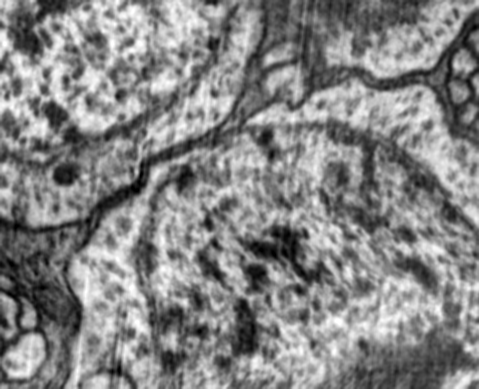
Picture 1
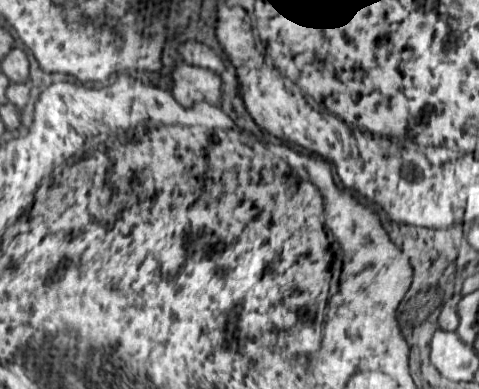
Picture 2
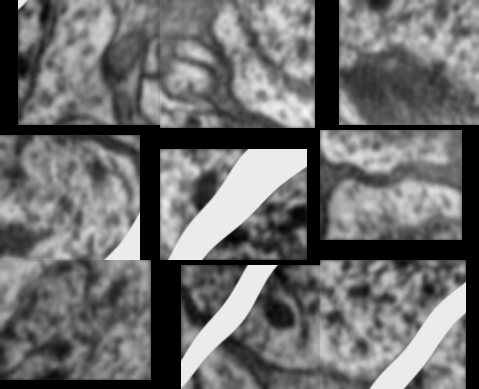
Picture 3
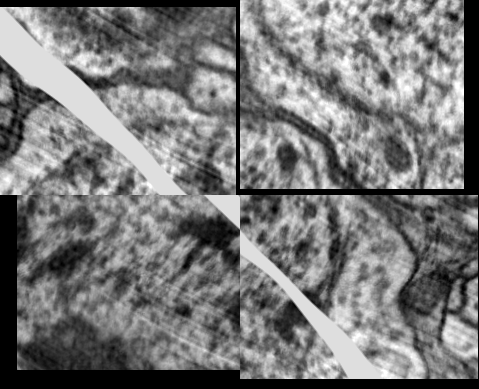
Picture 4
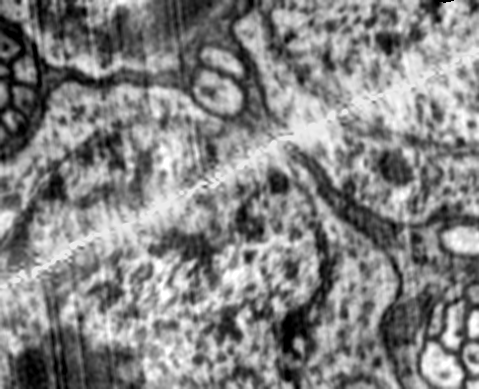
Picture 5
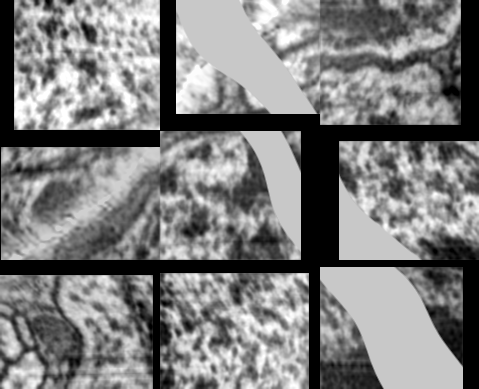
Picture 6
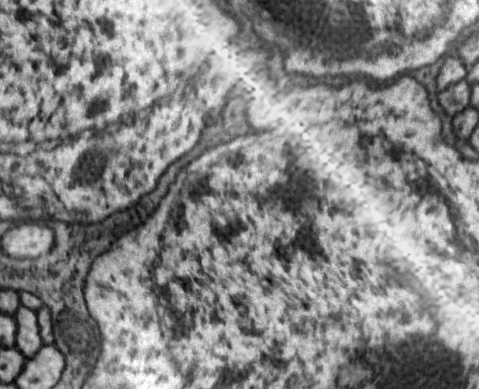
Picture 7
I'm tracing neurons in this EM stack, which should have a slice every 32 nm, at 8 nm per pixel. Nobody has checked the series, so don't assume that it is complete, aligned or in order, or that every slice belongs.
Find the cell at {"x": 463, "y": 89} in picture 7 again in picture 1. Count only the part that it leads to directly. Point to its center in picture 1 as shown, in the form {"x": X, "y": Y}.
{"x": 461, "y": 93}

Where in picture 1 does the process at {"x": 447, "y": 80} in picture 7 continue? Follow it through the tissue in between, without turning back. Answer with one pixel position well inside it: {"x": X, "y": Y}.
{"x": 463, "y": 65}

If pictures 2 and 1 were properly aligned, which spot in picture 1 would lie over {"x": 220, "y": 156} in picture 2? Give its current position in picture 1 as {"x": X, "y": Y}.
{"x": 258, "y": 156}

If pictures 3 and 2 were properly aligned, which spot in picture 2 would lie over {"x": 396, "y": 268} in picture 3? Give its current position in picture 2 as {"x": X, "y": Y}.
{"x": 418, "y": 18}

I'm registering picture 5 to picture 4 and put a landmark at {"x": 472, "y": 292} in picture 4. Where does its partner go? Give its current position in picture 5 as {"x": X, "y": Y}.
{"x": 454, "y": 318}

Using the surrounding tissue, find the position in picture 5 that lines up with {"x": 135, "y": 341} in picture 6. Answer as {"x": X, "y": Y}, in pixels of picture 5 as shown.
{"x": 323, "y": 330}

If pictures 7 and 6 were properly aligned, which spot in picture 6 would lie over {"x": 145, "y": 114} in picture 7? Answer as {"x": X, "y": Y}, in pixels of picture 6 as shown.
{"x": 134, "y": 123}

